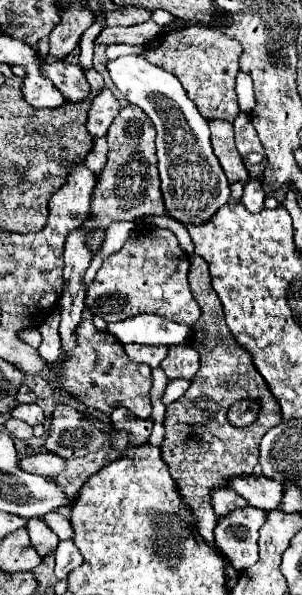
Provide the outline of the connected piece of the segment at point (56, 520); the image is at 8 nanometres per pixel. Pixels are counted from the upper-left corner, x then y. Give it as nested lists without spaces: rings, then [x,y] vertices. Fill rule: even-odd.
[[[48,513],[48,515],[44,515],[44,519],[46,519],[46,523],[50,525],[50,529],[60,537],[60,539],[72,539],[72,525],[70,525],[70,521],[68,521],[68,517],[64,517],[64,515],[60,515],[60,513]]]

